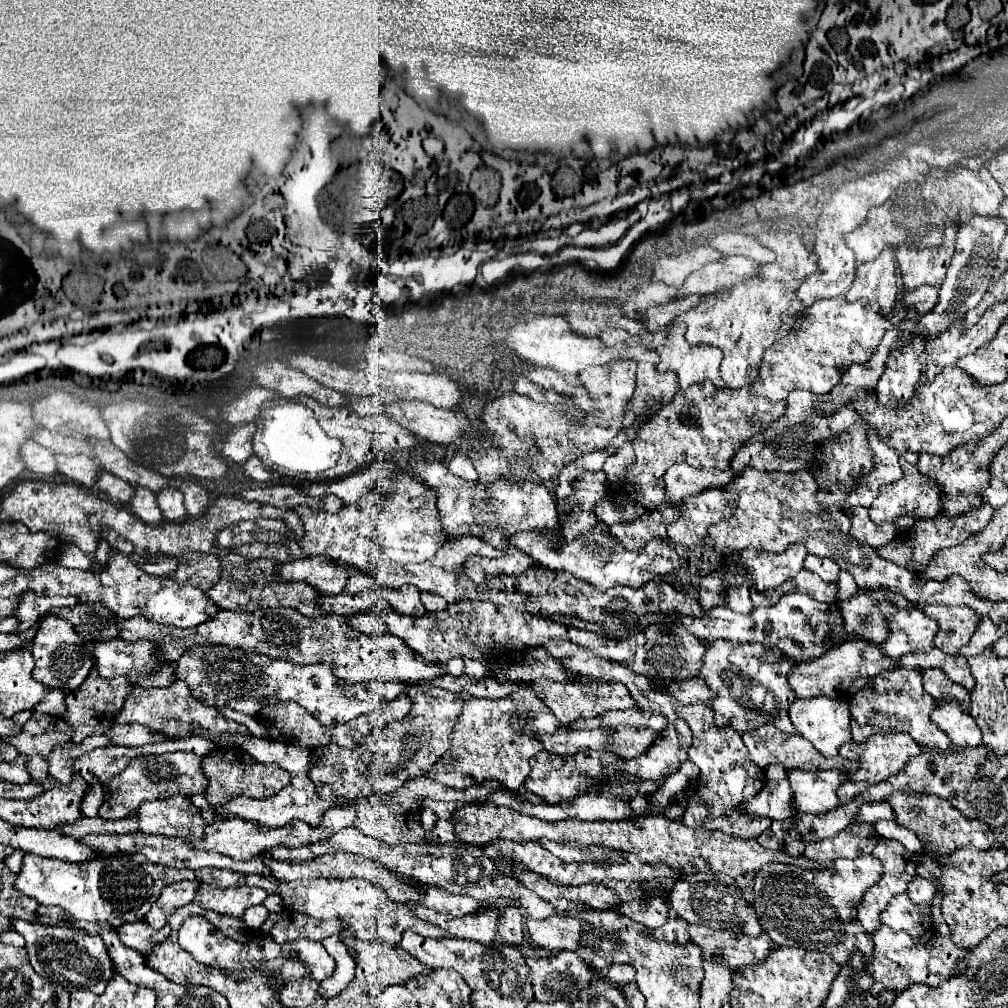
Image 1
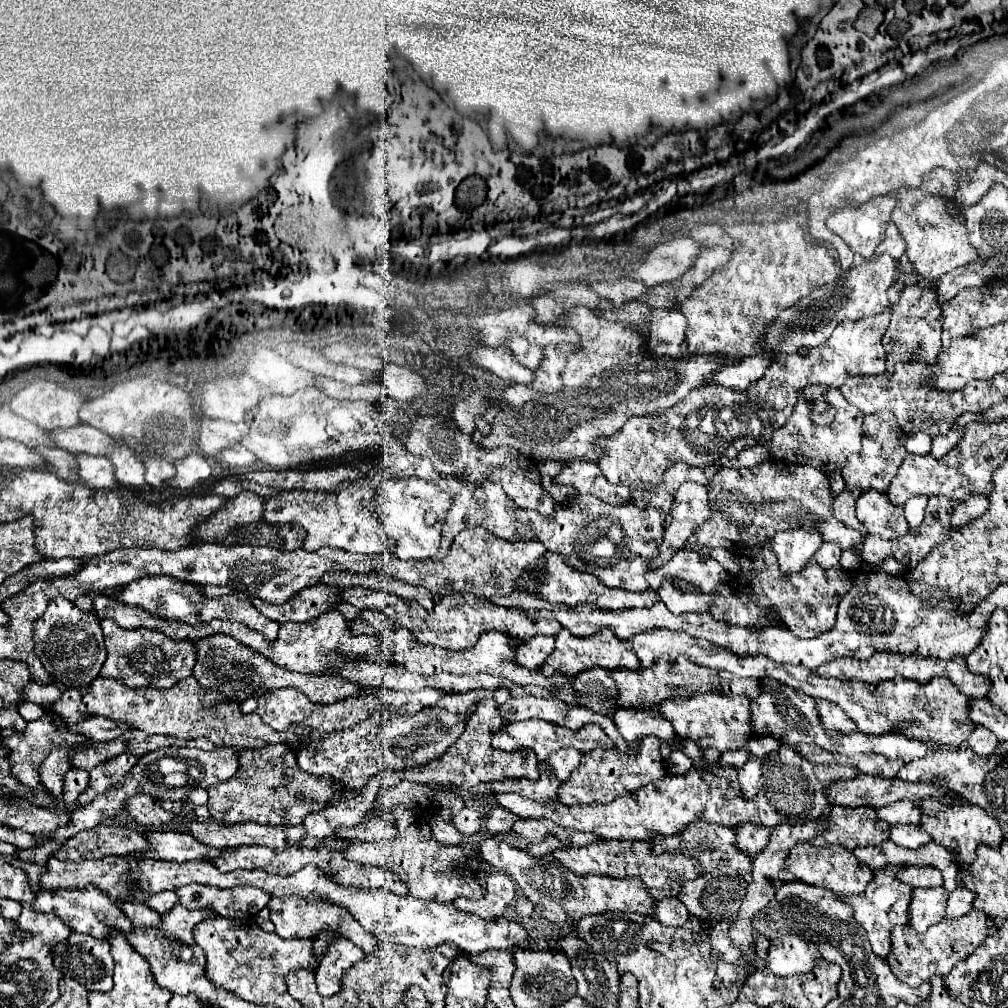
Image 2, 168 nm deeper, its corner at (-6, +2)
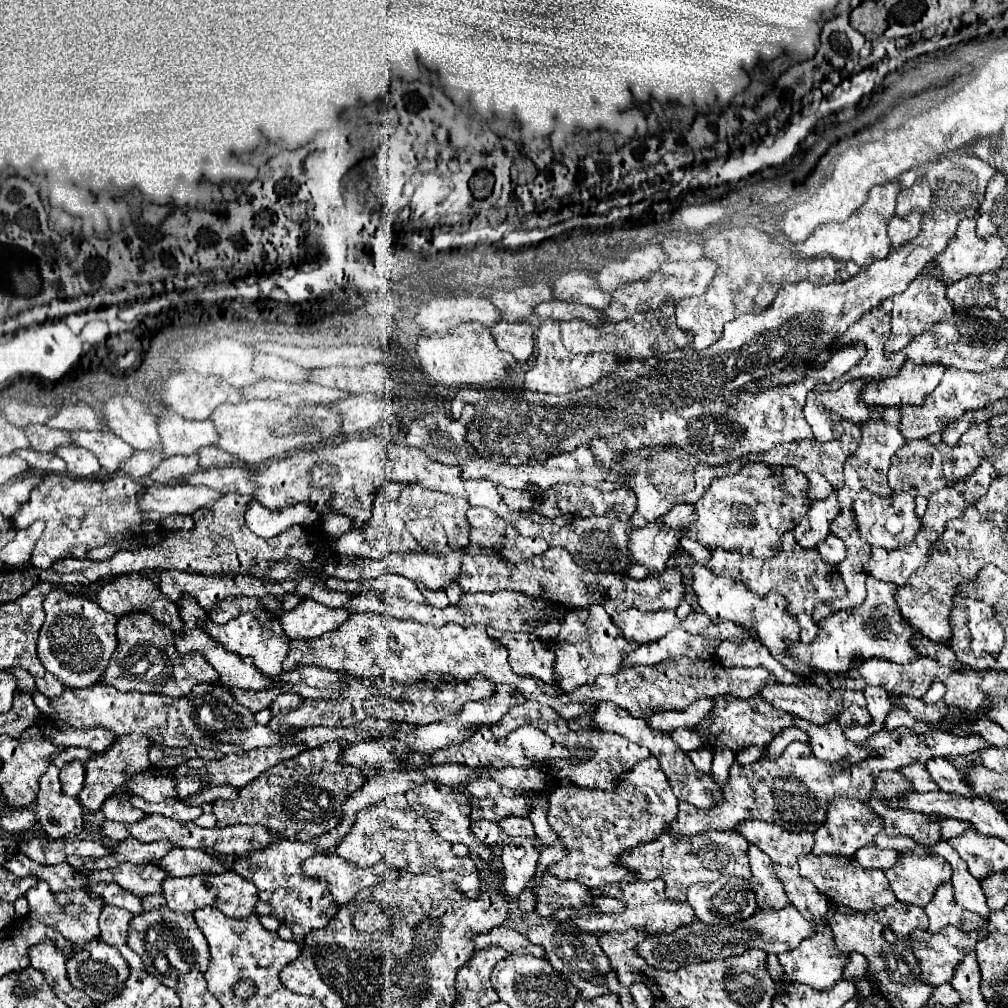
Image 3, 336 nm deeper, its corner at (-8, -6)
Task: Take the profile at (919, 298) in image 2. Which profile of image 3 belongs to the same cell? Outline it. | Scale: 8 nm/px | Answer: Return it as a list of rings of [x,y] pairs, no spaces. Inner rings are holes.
[[[918,276],[908,284],[908,288],[892,298],[892,334],[888,338],[888,344],[884,348],[884,354],[890,358],[890,354],[902,350],[902,340],[908,344],[916,336],[920,336],[924,330],[934,328],[938,322],[946,320],[948,314],[954,312],[952,302],[946,298],[946,282],[936,276]]]

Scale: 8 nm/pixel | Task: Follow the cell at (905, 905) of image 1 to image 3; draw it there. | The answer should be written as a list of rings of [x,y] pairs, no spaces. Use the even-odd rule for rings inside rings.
[[[946,882],[942,884],[934,898],[926,904],[924,908],[930,924],[928,924],[928,932],[936,934],[940,932],[944,926],[952,924],[964,932],[970,932],[972,928],[978,928],[982,924],[986,924],[984,918],[980,918],[978,914],[974,912],[968,912],[968,910],[962,910],[954,904],[954,892],[952,892],[952,884]]]

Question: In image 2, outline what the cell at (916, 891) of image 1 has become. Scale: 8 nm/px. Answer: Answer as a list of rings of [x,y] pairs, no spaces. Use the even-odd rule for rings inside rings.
[[[906,866],[900,872],[896,872],[898,880],[904,884],[910,884],[912,888],[916,886],[926,886],[926,888],[936,888],[942,886],[942,874],[934,866]]]

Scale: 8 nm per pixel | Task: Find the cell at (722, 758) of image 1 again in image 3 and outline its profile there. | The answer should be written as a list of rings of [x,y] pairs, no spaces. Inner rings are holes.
[[[754,844],[748,848],[748,858],[750,858],[750,868],[752,868],[752,878],[750,884],[754,886],[756,892],[756,902],[762,910],[780,910],[788,904],[784,886],[780,880],[776,880],[772,872],[772,864],[768,856]]]

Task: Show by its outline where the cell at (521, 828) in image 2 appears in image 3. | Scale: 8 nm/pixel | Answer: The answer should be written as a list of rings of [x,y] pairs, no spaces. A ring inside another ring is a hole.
[[[508,816],[504,820],[500,820],[500,828],[510,834],[510,836],[526,836],[526,838],[534,838],[534,830],[532,830],[532,822],[528,818],[514,818]]]

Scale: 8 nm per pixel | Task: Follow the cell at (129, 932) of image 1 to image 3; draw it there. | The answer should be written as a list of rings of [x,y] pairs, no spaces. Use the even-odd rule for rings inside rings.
[[[88,884],[88,888],[92,888],[92,892],[98,892],[98,896],[102,896],[106,904],[124,908],[132,916],[144,914],[144,908],[142,908],[140,898],[132,896],[130,892],[124,892],[118,884]]]

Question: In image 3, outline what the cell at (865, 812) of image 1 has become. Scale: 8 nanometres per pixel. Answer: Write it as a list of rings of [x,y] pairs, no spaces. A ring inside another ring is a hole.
[[[932,814],[930,822],[940,826],[940,838],[942,840],[950,840],[954,836],[960,836],[960,832],[964,832],[970,826],[968,822],[962,822],[962,820],[956,820],[956,818],[948,818],[948,816],[938,816],[938,814]]]

